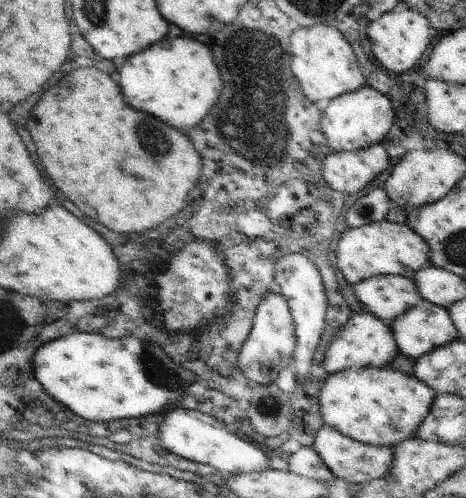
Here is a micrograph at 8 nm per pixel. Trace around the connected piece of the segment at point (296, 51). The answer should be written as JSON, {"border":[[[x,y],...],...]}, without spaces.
{"border":[[[316,24],[300,27],[291,36],[291,69],[310,102],[332,102],[334,98],[354,92],[367,84],[352,46],[340,30]]]}

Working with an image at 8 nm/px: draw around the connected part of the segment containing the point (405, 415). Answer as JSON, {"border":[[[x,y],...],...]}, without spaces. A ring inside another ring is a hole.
{"border":[[[390,366],[382,368],[362,368],[362,370],[346,369],[329,374],[321,386],[319,394],[320,414],[324,425],[336,428],[340,434],[379,447],[394,447],[407,438],[412,438],[426,418],[437,394],[424,382],[400,371],[394,372]]]}

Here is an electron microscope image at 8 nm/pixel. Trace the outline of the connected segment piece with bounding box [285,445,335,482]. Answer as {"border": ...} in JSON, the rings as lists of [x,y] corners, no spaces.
{"border":[[[302,445],[299,450],[285,457],[288,460],[289,470],[296,474],[318,482],[330,482],[335,478],[334,473],[322,462],[313,446]]]}

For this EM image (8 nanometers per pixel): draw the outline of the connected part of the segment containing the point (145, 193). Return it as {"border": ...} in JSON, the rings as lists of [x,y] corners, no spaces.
{"border":[[[80,68],[50,88],[32,108],[28,130],[52,184],[88,218],[122,234],[146,232],[160,226],[186,206],[188,192],[198,180],[202,159],[192,141],[159,118],[124,104],[118,83],[98,68]]]}

